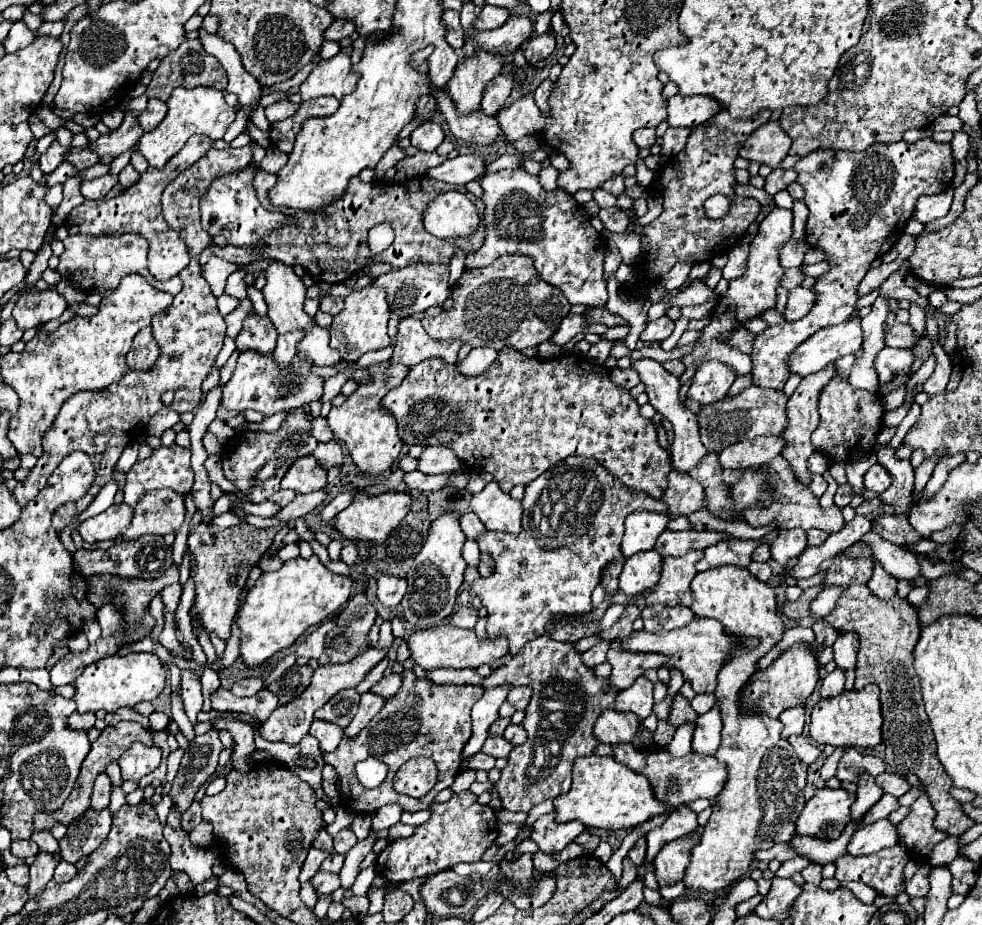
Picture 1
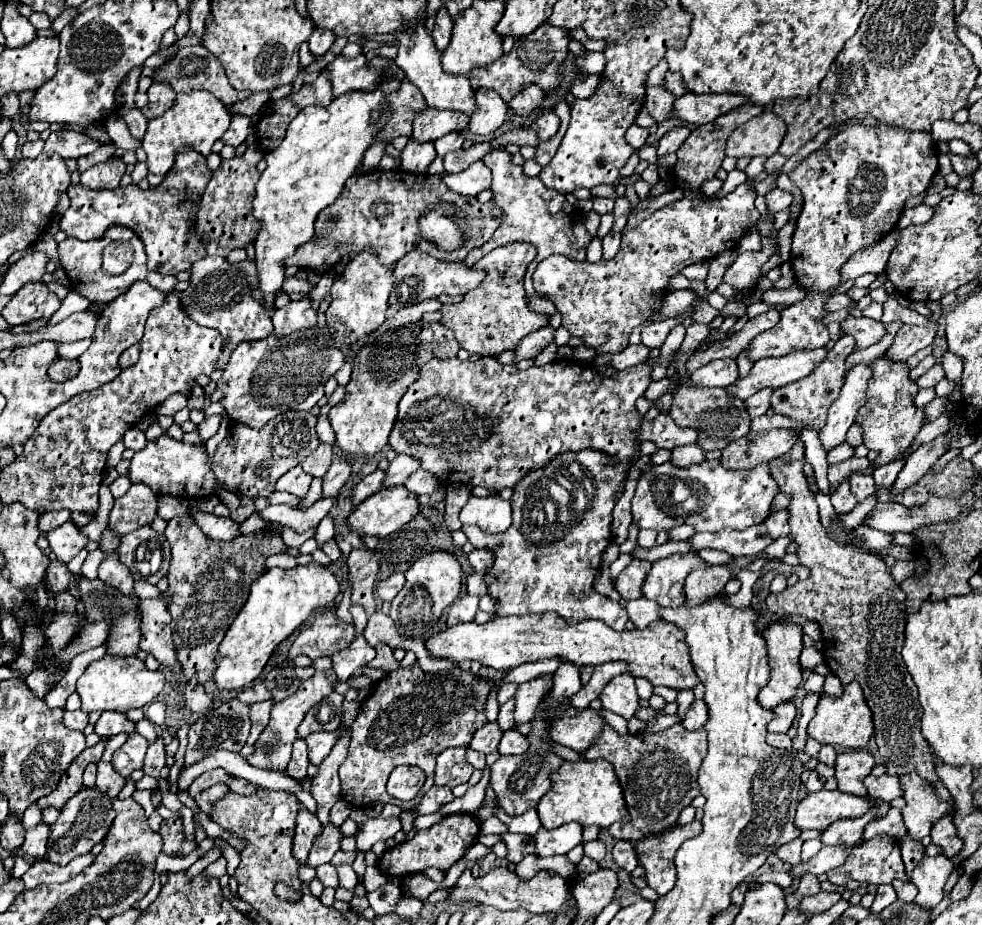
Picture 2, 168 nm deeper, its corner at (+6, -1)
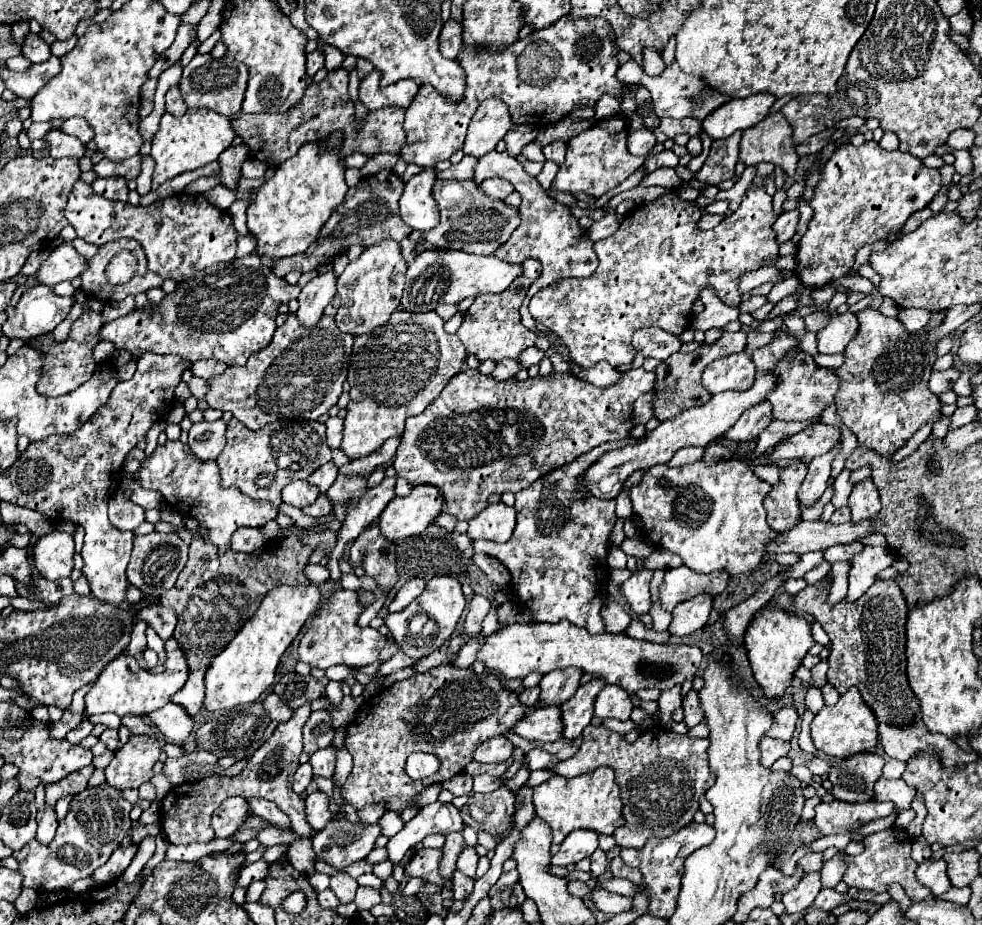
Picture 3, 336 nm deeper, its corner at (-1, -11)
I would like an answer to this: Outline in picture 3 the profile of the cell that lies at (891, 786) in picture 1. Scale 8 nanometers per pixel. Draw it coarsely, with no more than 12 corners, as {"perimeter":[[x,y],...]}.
{"perimeter":[[880,778],[876,800],[894,802],[896,812],[908,810],[916,790],[902,778]]}

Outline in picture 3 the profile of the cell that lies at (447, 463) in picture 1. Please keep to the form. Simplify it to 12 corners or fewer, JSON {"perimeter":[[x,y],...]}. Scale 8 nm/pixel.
{"perimeter":[[398,476],[384,478],[346,508],[346,522],[338,532],[326,564],[332,580],[341,577],[339,560],[344,546],[358,538],[396,496]]}

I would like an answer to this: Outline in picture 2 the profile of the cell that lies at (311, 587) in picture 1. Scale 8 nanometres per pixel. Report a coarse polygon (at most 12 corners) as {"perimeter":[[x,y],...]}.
{"perimeter":[[321,564],[269,568],[215,656],[243,690],[313,610],[339,594]]}

